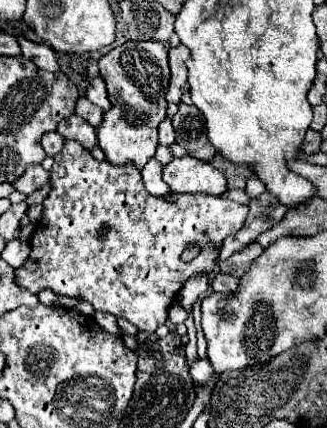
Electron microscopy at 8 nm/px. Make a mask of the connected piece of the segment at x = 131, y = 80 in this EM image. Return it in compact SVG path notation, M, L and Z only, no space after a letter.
M125 42L111 52L107 52L99 62L101 78L107 86L107 96L111 108L103 114L103 122L97 128L99 148L105 150L107 160L111 164L125 164L133 160L137 168L143 168L149 158L153 158L157 148L157 126L167 118L167 102L165 102L165 88L169 86L169 64L167 64L167 48L161 42Z

